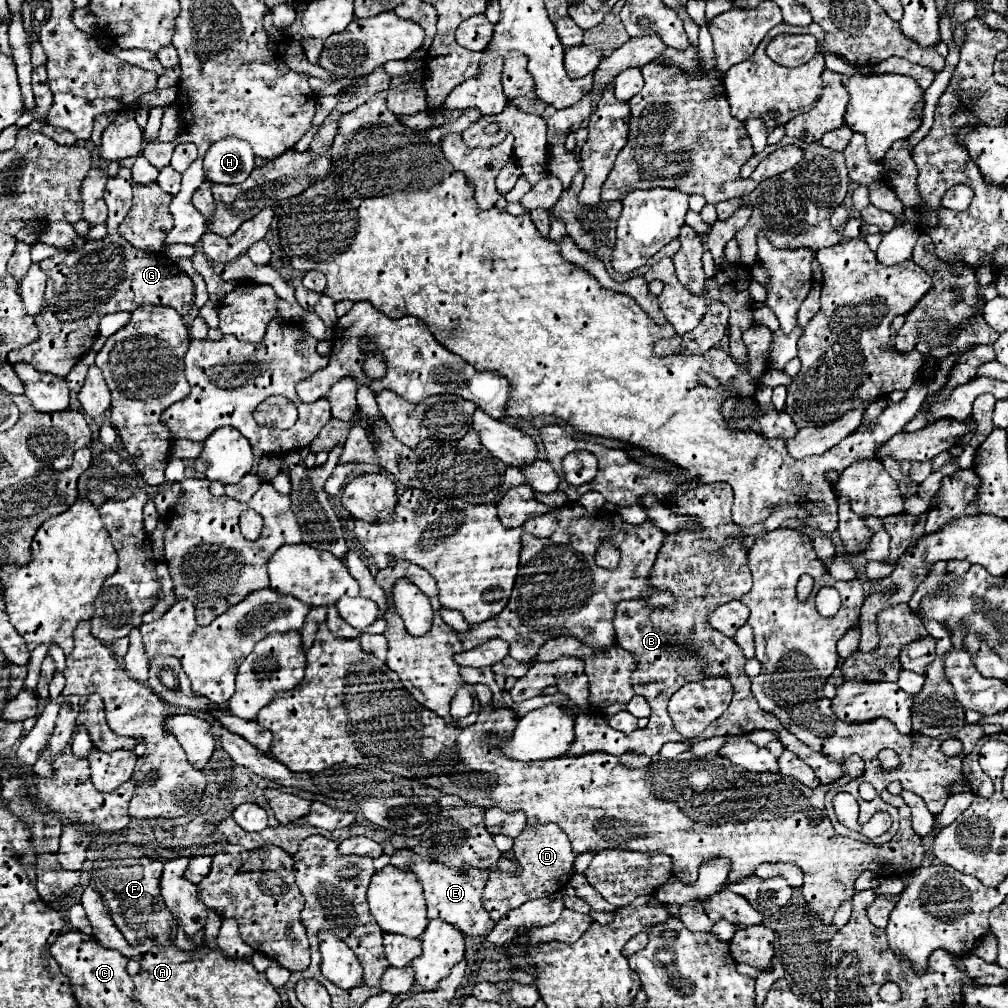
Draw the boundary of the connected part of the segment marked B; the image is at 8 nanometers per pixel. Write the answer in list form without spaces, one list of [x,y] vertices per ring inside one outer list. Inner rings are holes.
[[[724,482],[720,484],[700,484],[694,490],[688,490],[686,494],[682,494],[680,498],[670,502],[670,510],[674,514],[688,514],[692,518],[696,518],[700,522],[700,526],[704,528],[702,536],[696,536],[692,532],[678,532],[678,534],[668,534],[668,538],[664,540],[656,564],[652,568],[652,586],[660,586],[666,588],[674,594],[676,602],[674,602],[674,610],[650,610],[648,606],[644,606],[640,600],[630,600],[630,602],[620,602],[616,606],[616,614],[614,614],[614,630],[616,630],[616,642],[620,646],[624,646],[624,650],[632,652],[636,658],[636,670],[632,674],[632,686],[636,694],[642,694],[650,708],[652,708],[652,716],[650,716],[650,724],[646,728],[638,728],[632,734],[624,734],[623,732],[613,729],[603,717],[596,714],[578,714],[576,716],[576,726],[574,726],[574,742],[572,748],[568,750],[568,754],[586,754],[586,752],[596,752],[596,750],[604,750],[608,754],[624,754],[626,750],[634,750],[638,754],[646,754],[652,756],[656,754],[664,742],[680,742],[684,740],[680,734],[676,734],[676,730],[672,728],[672,720],[668,716],[668,700],[670,696],[686,682],[697,681],[697,678],[704,678],[710,676],[726,676],[732,684],[734,691],[734,698],[728,706],[728,710],[716,718],[710,728],[700,736],[702,738],[710,738],[710,736],[724,736],[724,734],[748,734],[752,730],[774,730],[780,736],[780,742],[784,744],[784,748],[792,750],[800,760],[804,760],[820,778],[822,784],[830,784],[834,782],[840,774],[842,768],[836,762],[830,762],[824,754],[810,750],[804,742],[796,740],[796,736],[792,736],[792,732],[784,730],[784,726],[778,722],[776,716],[772,716],[770,712],[764,712],[758,708],[756,698],[752,696],[751,692],[751,678],[749,678],[744,670],[747,661],[742,650],[738,644],[724,636],[722,632],[714,630],[708,622],[706,622],[706,608],[716,608],[724,602],[730,600],[740,600],[750,588],[752,588],[752,576],[748,570],[748,550],[742,548],[742,532],[740,528],[732,522],[730,518],[730,506],[732,506],[732,488]]]

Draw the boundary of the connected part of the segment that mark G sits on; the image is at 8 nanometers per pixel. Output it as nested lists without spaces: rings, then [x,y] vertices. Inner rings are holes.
[[[118,232],[110,234],[104,240],[88,240],[84,248],[58,252],[52,258],[40,262],[40,268],[48,276],[46,296],[44,296],[44,310],[34,318],[34,324],[40,328],[40,336],[36,342],[28,344],[17,351],[8,354],[8,362],[12,365],[18,362],[30,362],[38,372],[50,372],[54,376],[64,378],[70,368],[84,356],[96,334],[98,334],[98,320],[110,312],[132,312],[142,304],[164,304],[174,308],[180,316],[186,316],[194,302],[194,284],[188,274],[184,274],[168,256],[160,252],[144,252],[132,248],[130,242],[120,238]]]

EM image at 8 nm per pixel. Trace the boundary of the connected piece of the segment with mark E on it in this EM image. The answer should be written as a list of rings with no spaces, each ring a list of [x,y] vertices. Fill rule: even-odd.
[[[418,854],[412,856],[410,870],[418,876],[418,880],[424,888],[424,898],[428,904],[428,918],[440,918],[444,922],[450,922],[464,934],[472,934],[472,936],[488,934],[494,928],[494,922],[490,920],[490,916],[486,914],[486,910],[480,904],[480,892],[488,880],[490,870],[480,870],[480,868],[472,868],[472,866],[446,868],[446,866],[436,864],[430,858],[424,858]]]

